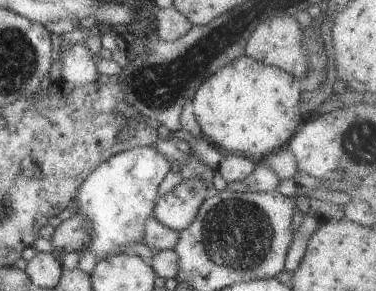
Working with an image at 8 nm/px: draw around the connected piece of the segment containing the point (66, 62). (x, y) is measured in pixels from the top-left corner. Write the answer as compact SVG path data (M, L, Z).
M66 44L63 51L63 67L61 80L75 87L97 82L99 77L93 53L89 47L81 44Z

